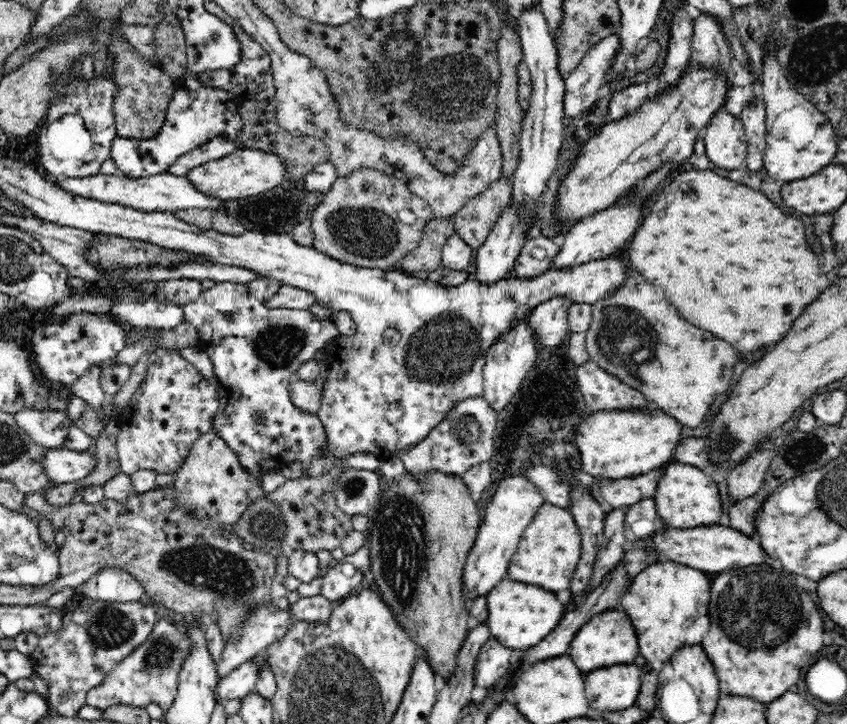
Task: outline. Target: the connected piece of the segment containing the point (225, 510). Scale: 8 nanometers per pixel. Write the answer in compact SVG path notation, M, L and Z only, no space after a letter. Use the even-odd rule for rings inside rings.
M209 430L198 436L194 442L191 454L176 470L174 492L178 492L178 500L186 510L194 510L200 516L208 516L222 531L232 531L232 526L238 522L249 504L264 497L262 481L258 475L244 469L240 457L224 443L218 431Z

